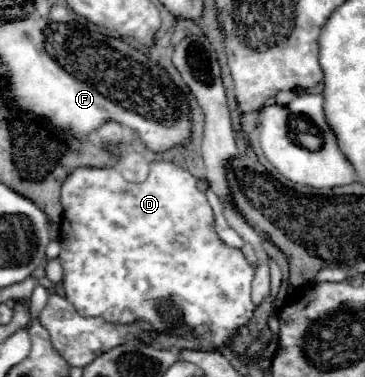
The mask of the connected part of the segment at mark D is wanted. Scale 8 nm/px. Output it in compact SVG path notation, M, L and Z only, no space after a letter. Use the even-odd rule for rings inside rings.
M153 162L149 178L141 184L127 182L123 174L113 166L113 168L75 168L63 182L61 188L61 204L63 204L63 220L61 220L61 232L59 232L59 242L61 242L61 254L59 262L63 266L63 288L65 288L65 298L75 306L75 310L81 316L101 316L105 322L117 322L117 326L127 326L137 322L139 326L145 326L149 334L157 334L155 344L161 344L165 348L173 348L177 352L183 350L221 350L233 342L237 332L247 326L253 318L255 304L251 300L251 282L253 282L253 266L249 266L249 260L245 254L241 254L239 248L225 246L221 238L217 238L215 232L215 222L213 222L213 210L201 190L197 190L195 176L173 162Z

